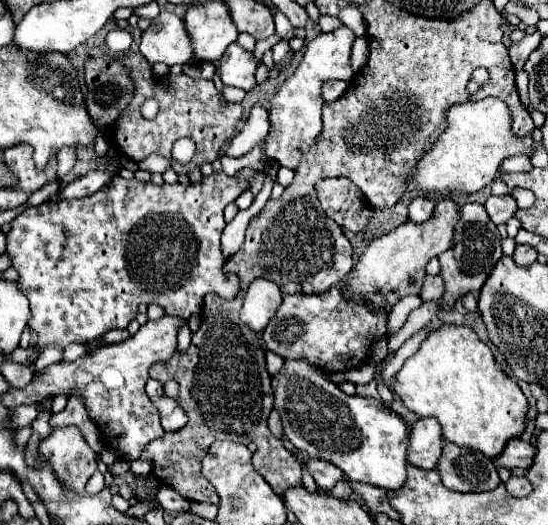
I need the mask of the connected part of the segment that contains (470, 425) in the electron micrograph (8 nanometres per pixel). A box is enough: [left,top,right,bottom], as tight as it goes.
[394,324,528,458]

